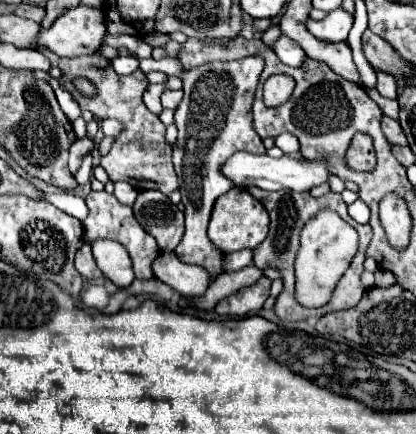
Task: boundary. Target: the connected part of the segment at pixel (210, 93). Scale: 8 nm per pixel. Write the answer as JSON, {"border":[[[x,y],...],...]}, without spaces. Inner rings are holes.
{"border":[[[166,56],[162,60],[140,58],[140,70],[144,74],[160,70],[168,76],[178,76],[182,80],[184,98],[174,112],[174,124],[178,128],[178,140],[174,144],[172,162],[180,180],[180,194],[186,216],[186,230],[182,242],[176,246],[176,256],[186,264],[196,264],[208,270],[210,278],[216,280],[224,272],[222,252],[206,236],[212,206],[218,196],[226,194],[234,184],[220,174],[220,166],[238,150],[252,154],[264,154],[266,148],[262,138],[252,126],[252,102],[258,86],[258,78],[264,70],[262,56],[250,56],[234,62],[206,62],[194,70],[184,70],[176,58]],[[202,180],[202,188],[200,188]]]}

